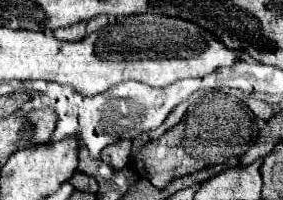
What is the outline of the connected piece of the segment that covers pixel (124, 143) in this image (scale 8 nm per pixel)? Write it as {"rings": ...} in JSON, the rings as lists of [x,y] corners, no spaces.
{"rings":[[[121,139],[107,145],[101,151],[101,159],[109,163],[113,169],[123,169],[129,161],[129,153],[131,153],[131,139]]]}

